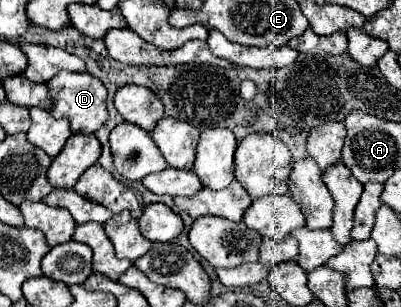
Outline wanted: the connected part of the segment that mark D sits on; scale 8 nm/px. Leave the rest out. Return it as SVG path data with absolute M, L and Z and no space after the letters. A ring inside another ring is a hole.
M61 71L53 79L49 79L47 85L53 99L53 117L67 117L71 121L73 133L95 133L99 127L103 127L103 123L107 121L107 89L97 77L93 77L91 73Z

